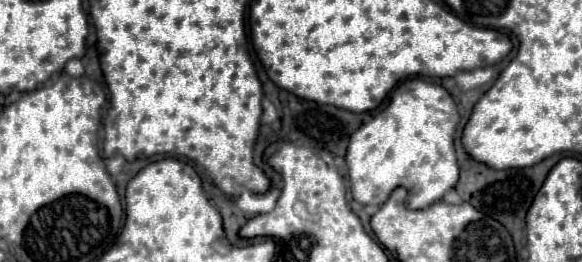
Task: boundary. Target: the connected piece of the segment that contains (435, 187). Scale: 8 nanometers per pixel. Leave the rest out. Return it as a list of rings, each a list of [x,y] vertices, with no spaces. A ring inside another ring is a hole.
[[[421,79],[399,83],[387,107],[351,135],[345,155],[351,197],[361,205],[383,205],[389,193],[401,185],[407,189],[409,209],[425,209],[439,201],[459,179],[453,147],[457,121],[455,101],[443,87]]]

